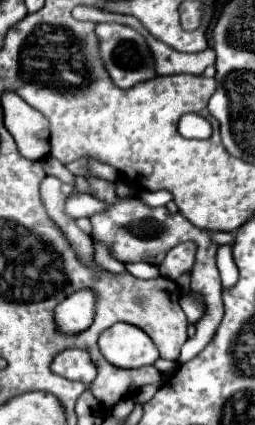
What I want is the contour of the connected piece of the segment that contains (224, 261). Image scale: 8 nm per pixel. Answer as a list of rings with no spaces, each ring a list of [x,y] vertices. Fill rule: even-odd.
[[[221,245],[217,249],[217,267],[221,271],[221,281],[225,287],[233,287],[237,283],[237,267],[231,257],[231,245]]]

